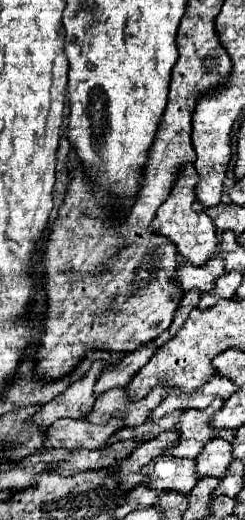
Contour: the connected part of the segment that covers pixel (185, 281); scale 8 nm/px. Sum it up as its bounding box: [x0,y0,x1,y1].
[177,257,225,293]

